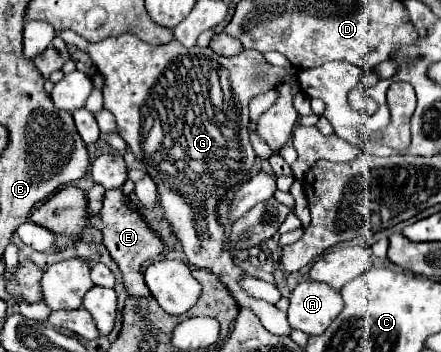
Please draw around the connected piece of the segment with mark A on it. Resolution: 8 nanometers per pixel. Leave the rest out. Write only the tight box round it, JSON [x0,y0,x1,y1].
[287,281,343,335]

